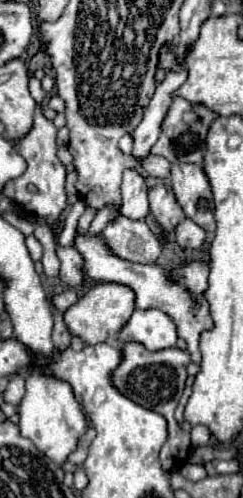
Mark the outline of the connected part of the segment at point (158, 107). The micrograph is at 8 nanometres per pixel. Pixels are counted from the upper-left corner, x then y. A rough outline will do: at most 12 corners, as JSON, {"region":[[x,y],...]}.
{"region":[[167,70],[131,132],[133,158],[151,154],[187,70]]}

